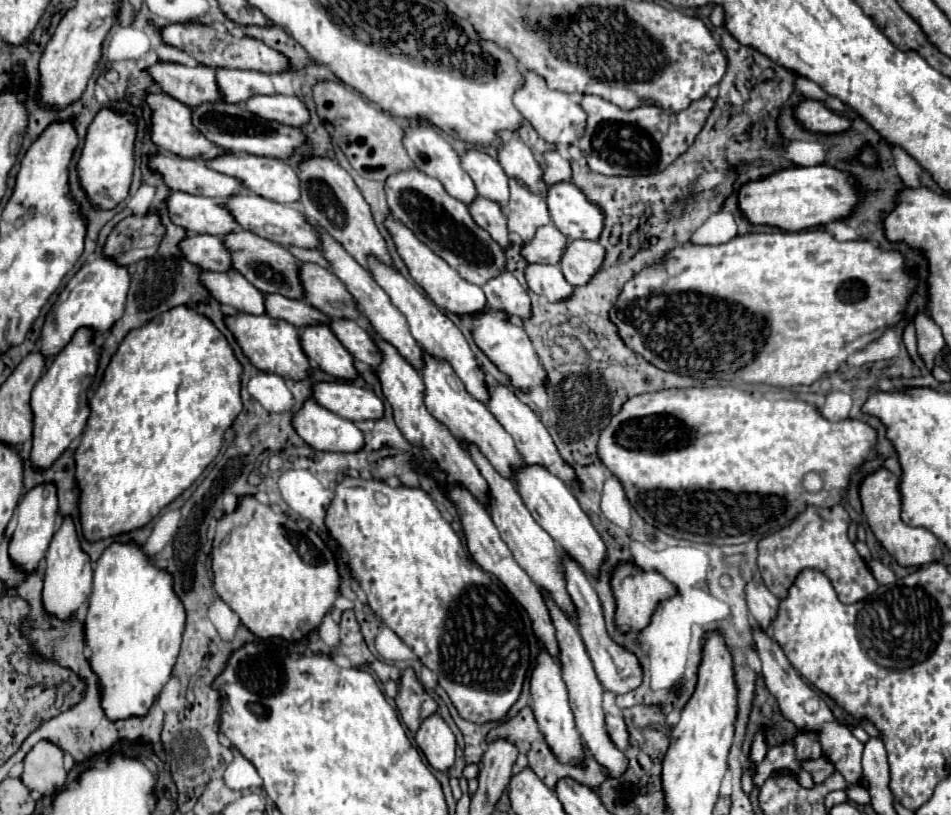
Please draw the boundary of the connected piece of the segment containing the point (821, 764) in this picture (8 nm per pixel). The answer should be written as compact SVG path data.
M819 757L819 759L813 761L813 763L801 763L801 765L803 765L803 769L807 769L807 771L811 773L811 777L813 777L815 783L825 781L825 779L835 771L835 767L833 767L825 757Z

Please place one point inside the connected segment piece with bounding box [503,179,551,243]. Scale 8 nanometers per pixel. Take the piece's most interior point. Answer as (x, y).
(525, 212)

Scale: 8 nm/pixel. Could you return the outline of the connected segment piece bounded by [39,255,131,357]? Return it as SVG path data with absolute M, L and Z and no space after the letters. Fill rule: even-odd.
M99 255L97 259L85 263L65 285L65 289L59 293L57 301L53 303L39 341L39 351L45 357L57 355L73 337L73 333L79 327L91 327L95 335L101 335L113 327L113 323L123 315L127 291L129 291L129 269L121 267L115 259Z

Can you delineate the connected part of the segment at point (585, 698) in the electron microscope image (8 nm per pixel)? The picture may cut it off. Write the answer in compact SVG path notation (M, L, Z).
M545 595L547 599L547 607L551 611L551 617L553 617L553 625L555 625L555 631L557 631L557 641L559 641L559 653L561 653L561 669L563 669L563 679L565 679L565 685L567 685L567 691L569 691L569 703L571 703L571 709L575 713L575 721L577 721L577 731L581 733L583 737L583 743L587 747L587 751L593 755L593 759L605 769L605 773L609 777L621 777L627 767L629 767L629 761L627 761L627 755L623 751L619 751L609 733L607 733L607 727L605 727L605 713L603 713L603 707L601 707L601 701L603 701L603 695L605 695L605 689L601 685L601 681L597 679L595 675L595 669L593 669L593 663L585 651L585 645L581 641L581 635L577 631L577 627L573 623L569 623L569 619L565 619L565 613L549 599L549 595Z

